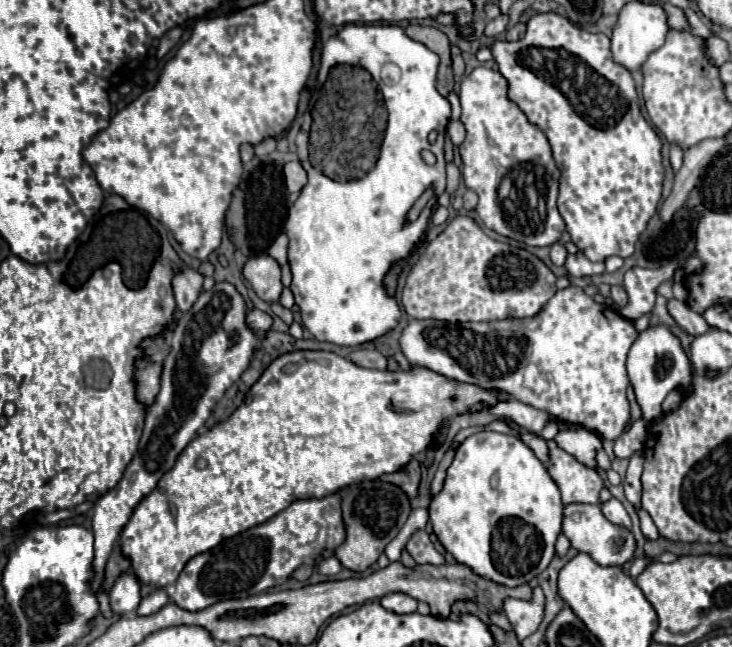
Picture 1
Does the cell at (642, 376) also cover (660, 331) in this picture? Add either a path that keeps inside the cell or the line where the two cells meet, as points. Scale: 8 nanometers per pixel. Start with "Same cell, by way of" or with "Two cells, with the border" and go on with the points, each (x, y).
Same cell, by way of (650, 351)

